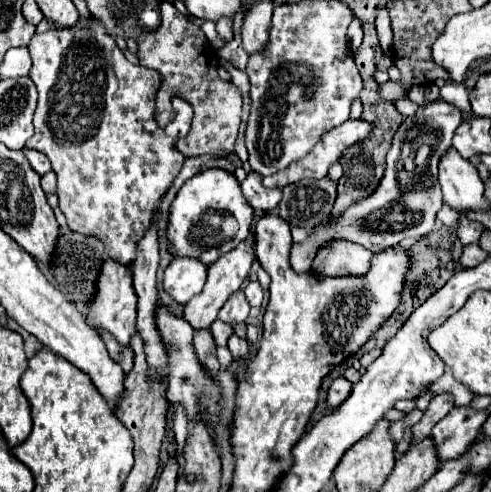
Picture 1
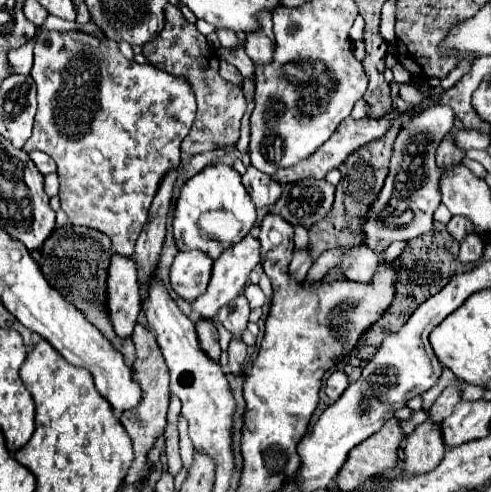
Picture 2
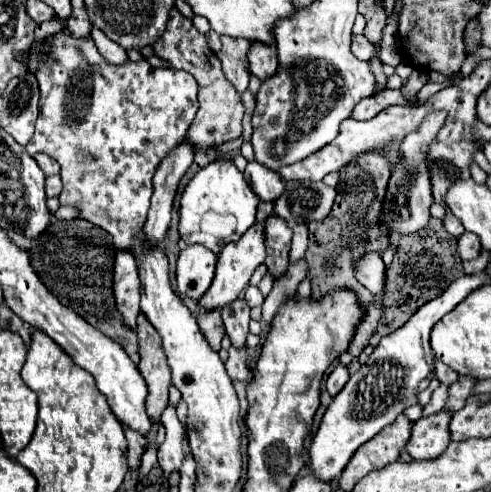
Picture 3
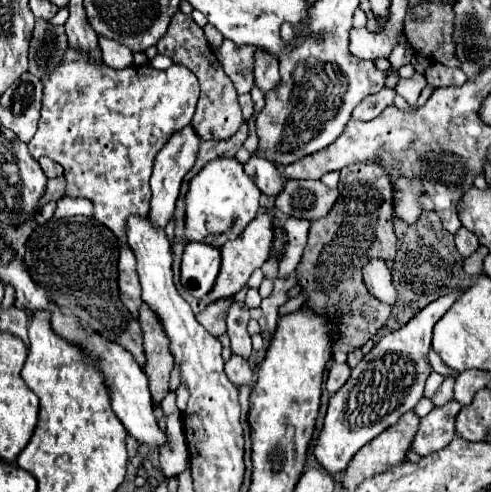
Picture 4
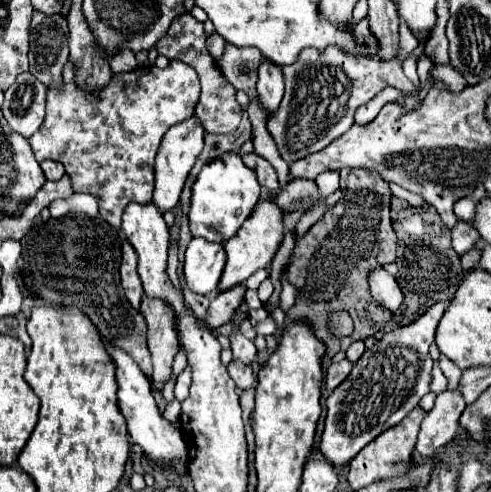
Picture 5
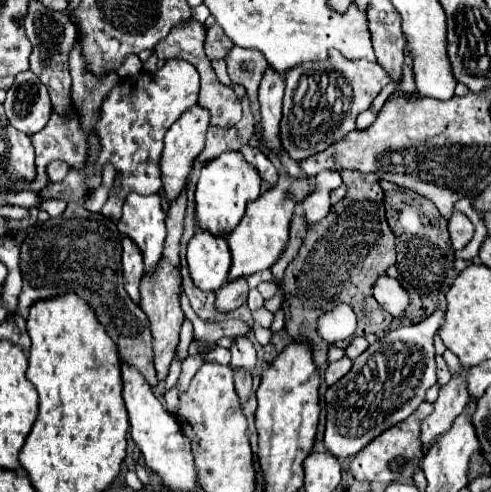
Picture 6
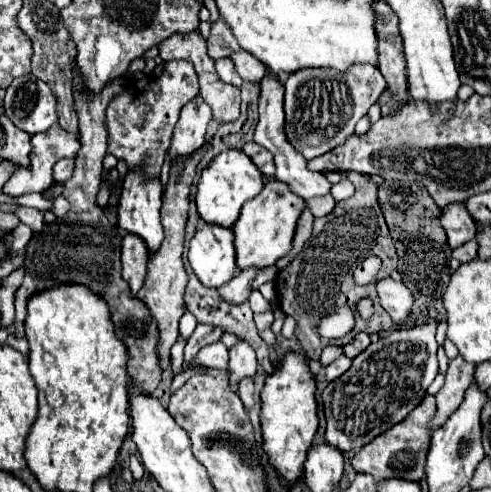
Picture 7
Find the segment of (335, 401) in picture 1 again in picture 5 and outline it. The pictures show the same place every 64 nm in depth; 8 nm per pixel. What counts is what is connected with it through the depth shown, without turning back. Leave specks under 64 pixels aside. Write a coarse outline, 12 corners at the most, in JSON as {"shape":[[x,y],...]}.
{"shape":[[350,360],[332,364],[326,372],[326,388],[332,392],[352,370]]}

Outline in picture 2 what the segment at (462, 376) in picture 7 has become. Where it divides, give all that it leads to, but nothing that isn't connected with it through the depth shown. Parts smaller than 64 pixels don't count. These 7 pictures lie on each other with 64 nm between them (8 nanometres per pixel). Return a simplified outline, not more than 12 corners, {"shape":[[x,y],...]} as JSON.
{"shape":[[424,422],[408,436],[398,470],[430,472],[444,458],[440,426]]}

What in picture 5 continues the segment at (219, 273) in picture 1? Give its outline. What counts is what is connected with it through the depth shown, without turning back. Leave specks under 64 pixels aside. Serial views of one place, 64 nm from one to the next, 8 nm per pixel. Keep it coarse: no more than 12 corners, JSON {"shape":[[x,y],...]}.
{"shape":[[258,202],[224,242],[218,292],[244,284],[276,254],[282,210]]}

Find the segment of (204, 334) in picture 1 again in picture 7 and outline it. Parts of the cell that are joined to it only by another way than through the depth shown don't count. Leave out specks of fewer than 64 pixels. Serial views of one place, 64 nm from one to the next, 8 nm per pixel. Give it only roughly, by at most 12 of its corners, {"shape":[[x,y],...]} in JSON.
{"shape":[[258,268],[238,272],[218,288],[228,304],[242,304],[252,292]]}

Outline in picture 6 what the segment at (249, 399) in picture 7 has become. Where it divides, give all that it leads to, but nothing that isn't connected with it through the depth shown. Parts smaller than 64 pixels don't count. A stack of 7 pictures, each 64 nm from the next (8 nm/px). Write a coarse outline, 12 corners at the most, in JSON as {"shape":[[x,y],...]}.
{"shape":[[234,372],[236,394],[246,400],[252,390],[252,376]]}

